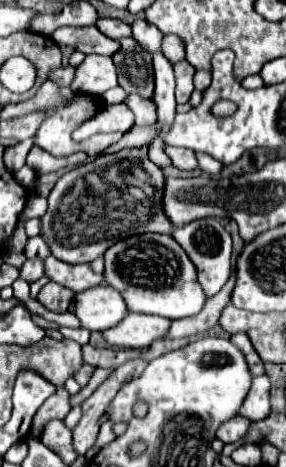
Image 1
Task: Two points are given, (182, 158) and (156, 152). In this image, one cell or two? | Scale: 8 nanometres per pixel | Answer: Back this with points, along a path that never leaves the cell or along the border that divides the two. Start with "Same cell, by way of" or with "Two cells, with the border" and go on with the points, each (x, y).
Two cells, with the border (165, 146), (166, 153), (170, 156), (170, 159), (173, 163), (172, 169)

